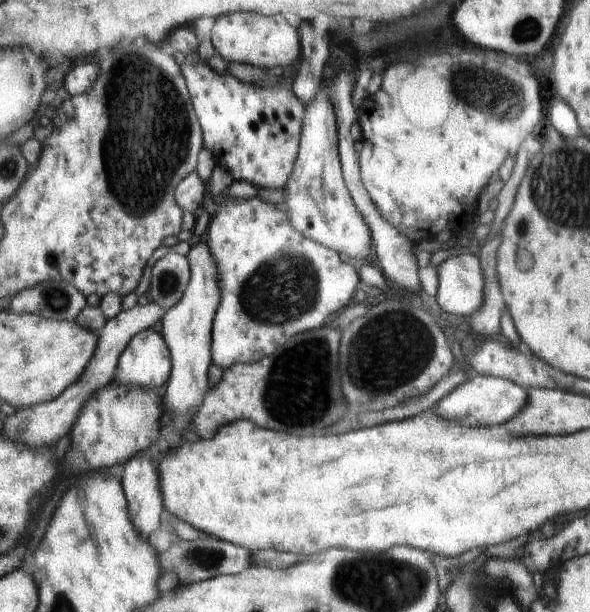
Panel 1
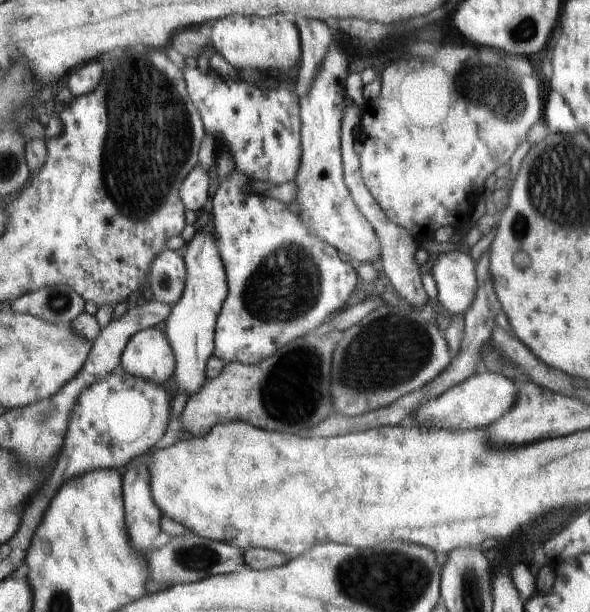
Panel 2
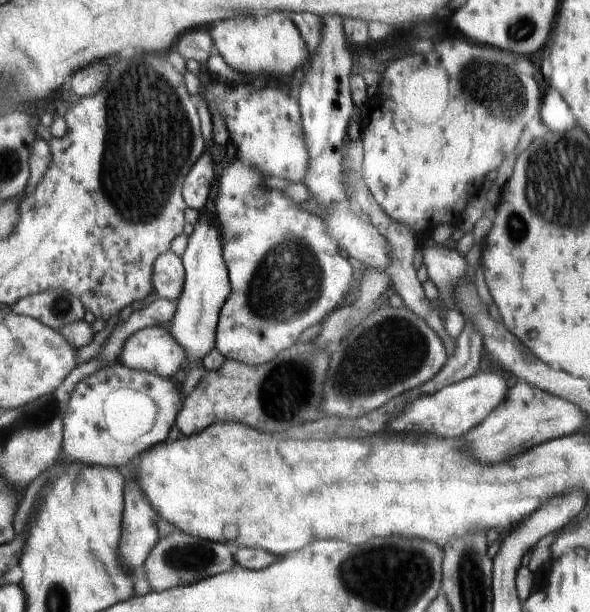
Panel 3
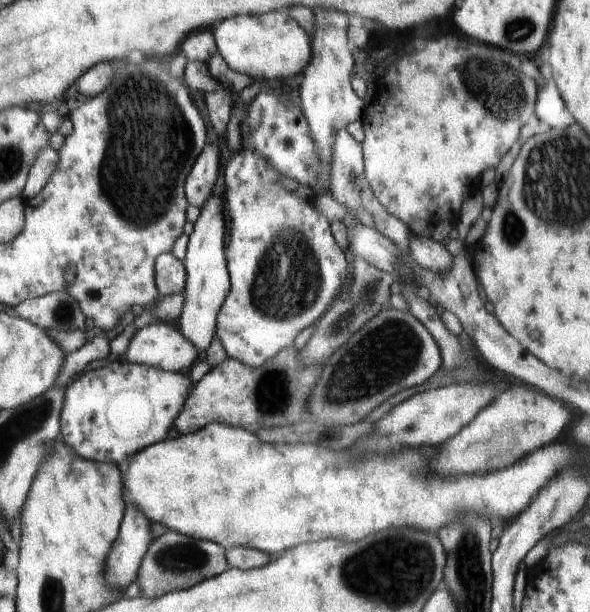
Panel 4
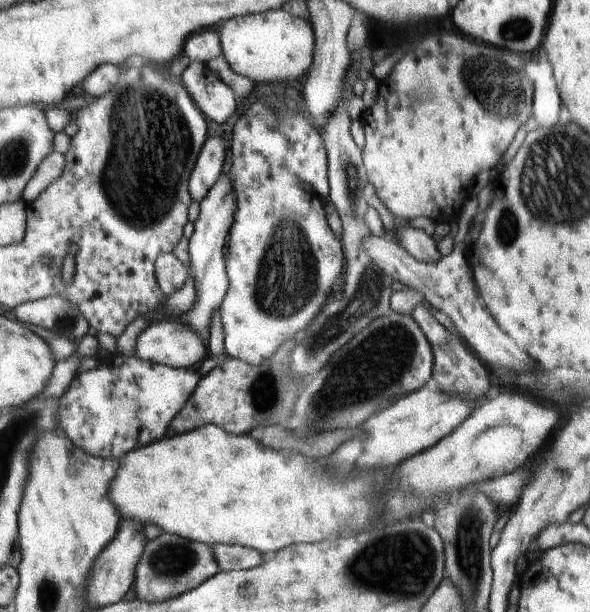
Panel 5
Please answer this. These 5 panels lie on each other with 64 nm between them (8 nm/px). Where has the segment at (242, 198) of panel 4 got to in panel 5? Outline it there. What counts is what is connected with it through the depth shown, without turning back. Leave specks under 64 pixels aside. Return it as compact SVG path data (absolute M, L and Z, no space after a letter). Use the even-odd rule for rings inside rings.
M270 98L270 102L266 100L258 100L256 104L252 104L248 110L244 111L236 126L234 127L233 141L232 142L232 164L230 164L230 174L227 178L231 181L231 190L236 194L236 214L234 214L234 222L232 228L227 236L227 243L225 244L225 261L226 272L229 278L229 287L226 292L226 297L220 304L220 318L222 318L222 330L224 330L224 348L228 356L234 359L240 359L254 366L262 364L267 358L288 340L294 338L294 335L299 330L305 329L318 314L322 307L329 302L330 292L334 282L340 278L344 270L344 252L340 241L331 232L328 221L326 220L325 206L323 200L314 192L305 192L302 188L298 187L299 179L293 174L291 167L283 162L283 155L288 148L291 147L292 140L282 137L279 134L279 127L275 126L275 120L281 117L284 113L289 111L297 111L294 106L290 106L288 102L284 102L284 98Z

